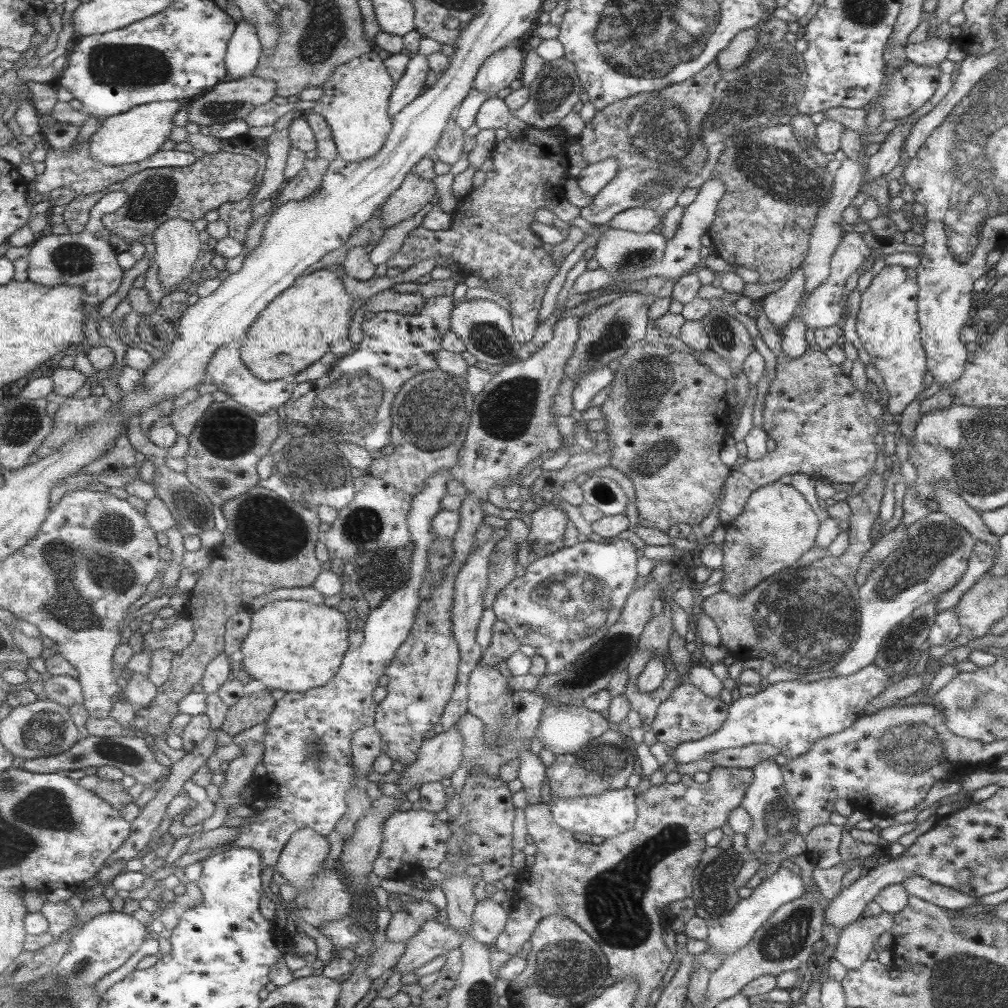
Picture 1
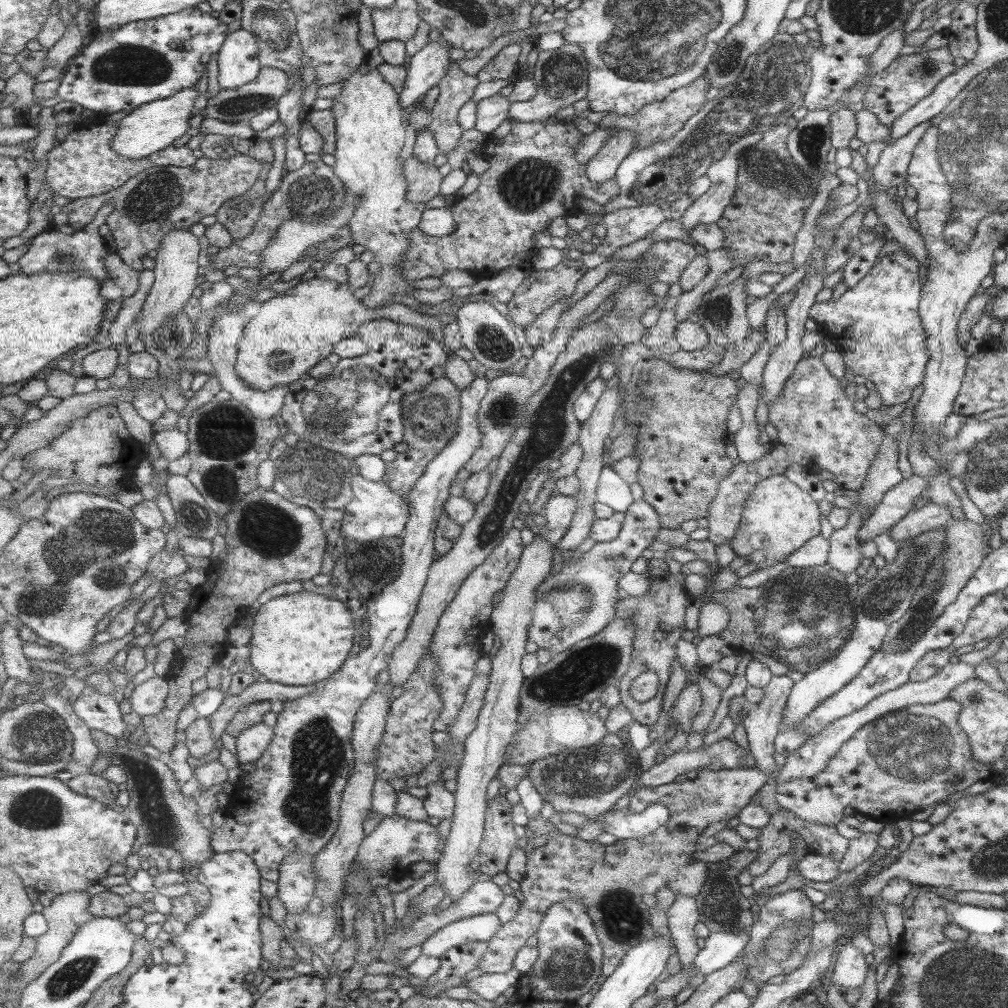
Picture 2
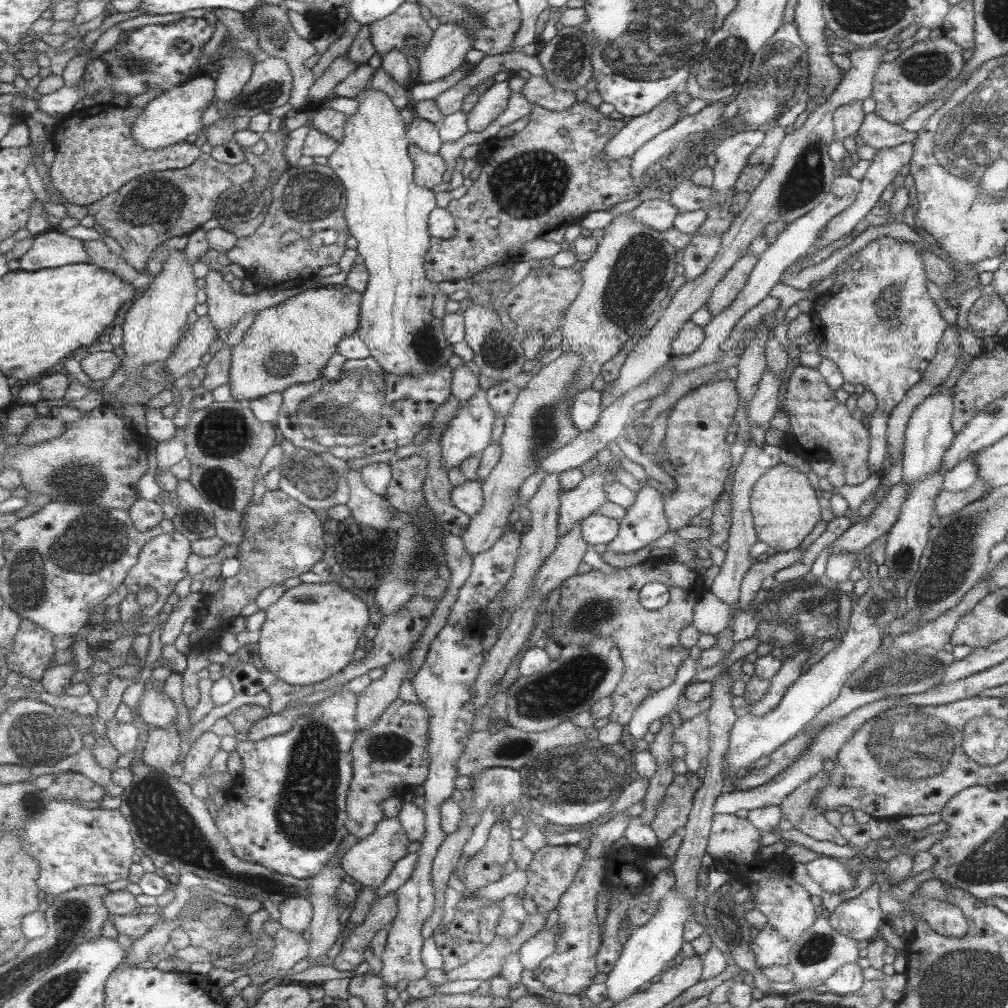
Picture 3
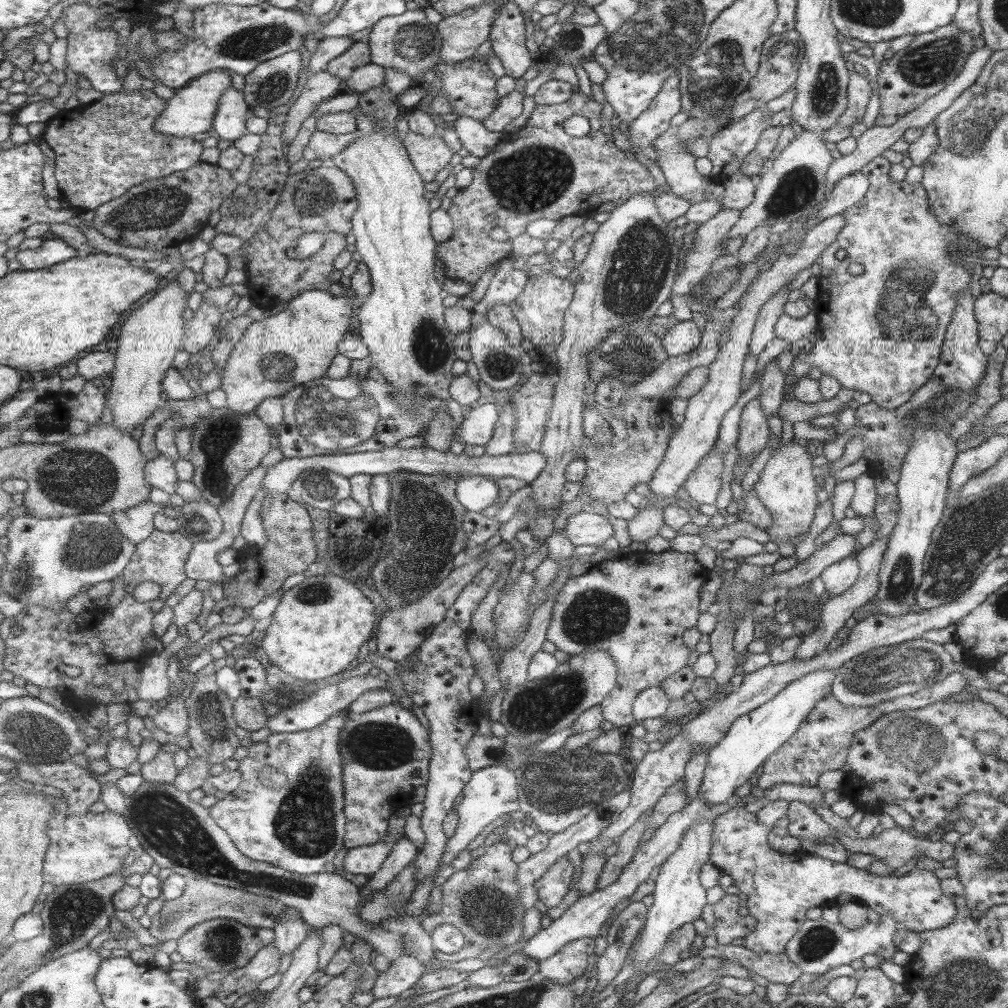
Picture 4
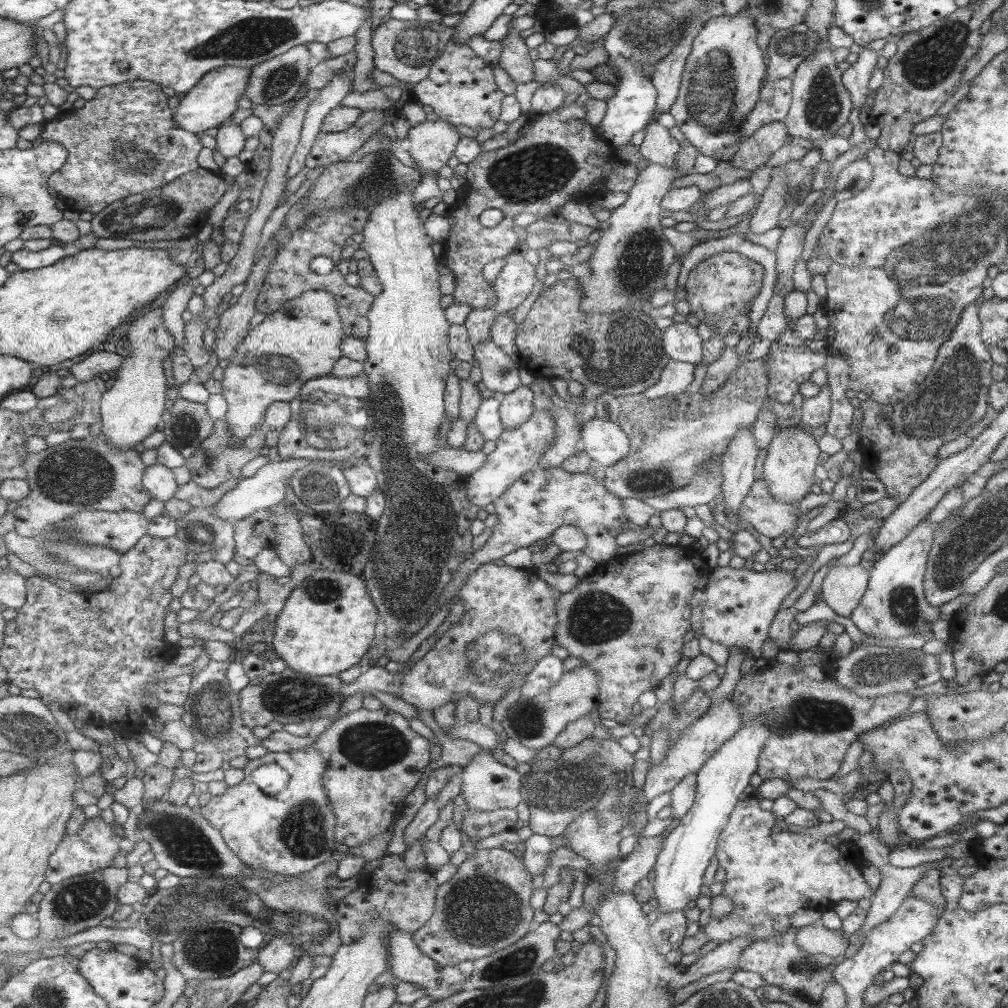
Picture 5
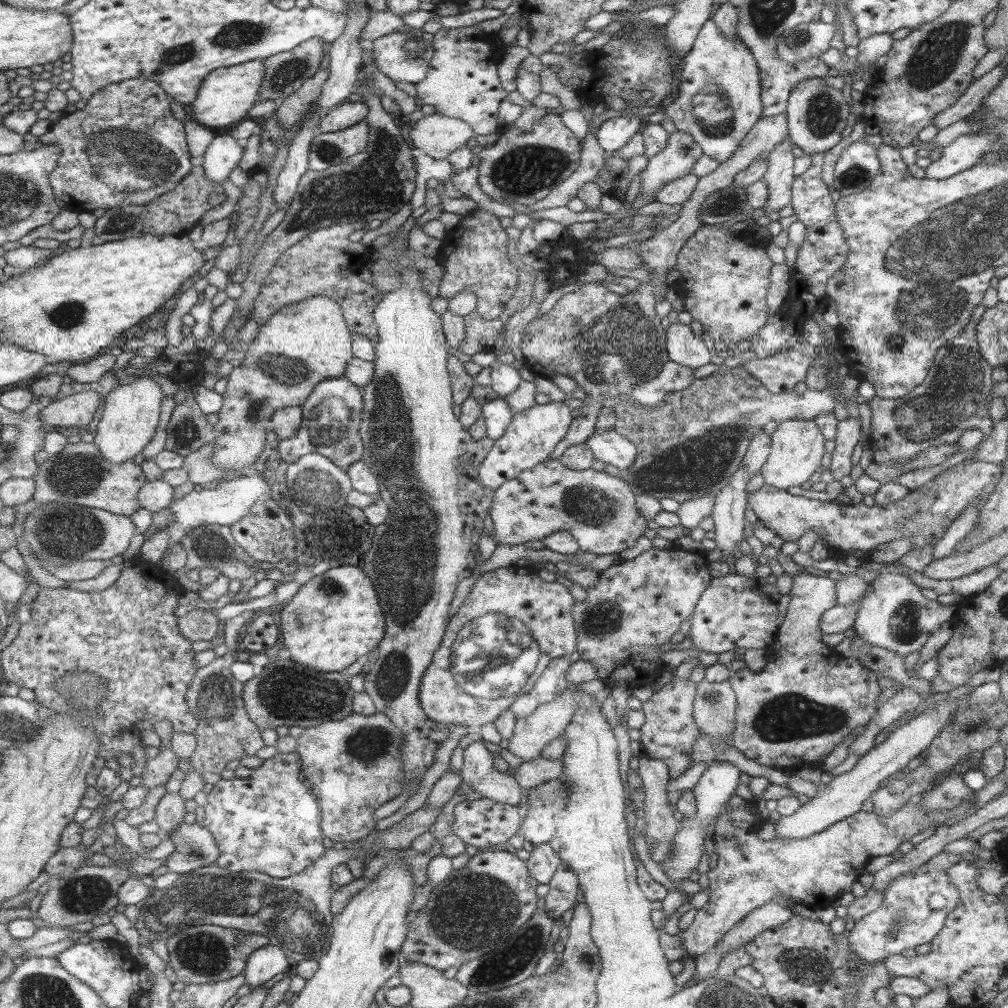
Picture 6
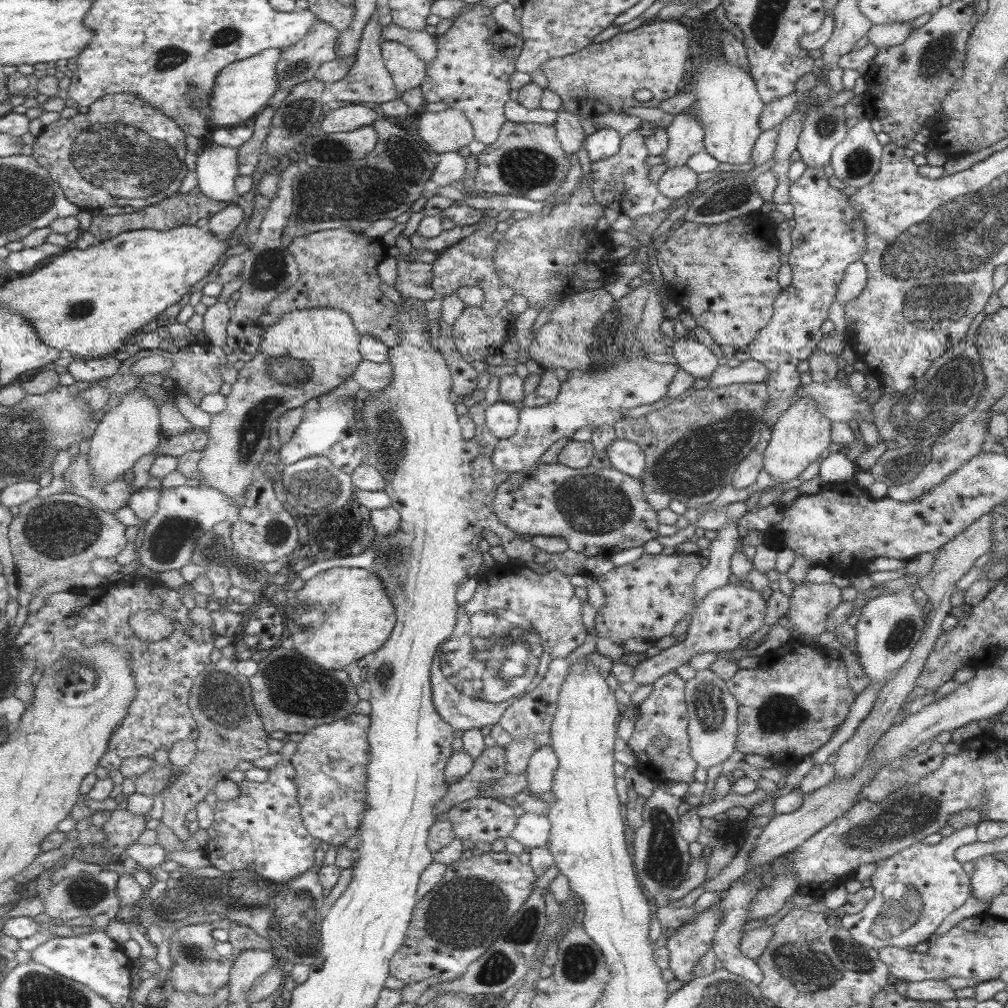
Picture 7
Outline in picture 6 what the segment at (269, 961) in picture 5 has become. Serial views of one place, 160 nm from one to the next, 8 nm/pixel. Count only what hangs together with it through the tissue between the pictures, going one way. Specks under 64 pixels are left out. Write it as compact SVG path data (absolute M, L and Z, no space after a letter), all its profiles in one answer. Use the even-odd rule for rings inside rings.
M272 943L252 954L252 958L248 960L245 974L248 985L254 989L269 982L279 972L285 973L292 969L293 963L285 952L285 948L281 947L279 943Z

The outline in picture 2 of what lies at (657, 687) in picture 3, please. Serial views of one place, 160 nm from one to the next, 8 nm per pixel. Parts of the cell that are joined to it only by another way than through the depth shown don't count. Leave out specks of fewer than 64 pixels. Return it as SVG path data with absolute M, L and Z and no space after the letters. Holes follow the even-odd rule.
M646 571L645 575L650 578L652 587L649 597L629 597L624 595L618 604L618 616L633 621L637 628L635 631L635 643L633 643L633 663L627 675L621 680L617 686L622 695L622 704L625 704L633 718L640 725L657 726L657 722L661 719L663 713L663 702L665 694L668 690L668 685L671 680L673 672L673 664L678 659L678 643L683 637L683 633L687 631L685 628L685 614L687 614L687 606L691 604L691 596L687 596L685 591L685 580L683 574L671 575L663 581L657 581L652 578L652 575ZM645 672L657 672L659 680L661 680L661 687L659 694L653 700L645 703L639 703L633 696L631 696L631 686L635 678L645 674Z

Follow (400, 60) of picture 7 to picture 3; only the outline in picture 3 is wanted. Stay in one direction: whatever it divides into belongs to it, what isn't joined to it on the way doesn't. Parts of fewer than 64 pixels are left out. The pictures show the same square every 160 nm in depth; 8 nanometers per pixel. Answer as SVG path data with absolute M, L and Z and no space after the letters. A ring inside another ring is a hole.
M404 2L392 15L370 24L372 41L380 56L395 49L417 58L427 52L435 31L427 26L421 16L421 5Z

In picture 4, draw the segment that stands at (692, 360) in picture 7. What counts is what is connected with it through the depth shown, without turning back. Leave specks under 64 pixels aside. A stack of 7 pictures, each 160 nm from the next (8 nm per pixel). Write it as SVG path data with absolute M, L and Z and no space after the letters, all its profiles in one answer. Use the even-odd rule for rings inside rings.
M679 321L665 334L663 343L670 357L692 353L702 341L701 328L691 321Z

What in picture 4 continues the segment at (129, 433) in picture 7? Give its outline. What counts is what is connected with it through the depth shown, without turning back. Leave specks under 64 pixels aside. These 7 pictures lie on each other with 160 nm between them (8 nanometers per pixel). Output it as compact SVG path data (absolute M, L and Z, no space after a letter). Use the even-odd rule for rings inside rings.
M171 281L155 296L141 305L136 311L126 316L125 323L121 326L117 338L116 367L110 374L113 379L107 405L113 414L113 422L122 430L133 432L135 427L143 424L157 408L164 403L163 379L166 372L174 365L175 357L180 353L186 341L185 307L189 306L189 290L179 281Z

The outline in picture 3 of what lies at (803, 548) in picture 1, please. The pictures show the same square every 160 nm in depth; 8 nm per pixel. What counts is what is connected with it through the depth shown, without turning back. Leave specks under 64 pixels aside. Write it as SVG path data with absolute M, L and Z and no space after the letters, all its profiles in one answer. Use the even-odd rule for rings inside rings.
M785 463L767 469L753 485L750 513L756 540L764 542L776 553L797 549L813 536L813 528L821 524L821 495L811 474L799 473Z

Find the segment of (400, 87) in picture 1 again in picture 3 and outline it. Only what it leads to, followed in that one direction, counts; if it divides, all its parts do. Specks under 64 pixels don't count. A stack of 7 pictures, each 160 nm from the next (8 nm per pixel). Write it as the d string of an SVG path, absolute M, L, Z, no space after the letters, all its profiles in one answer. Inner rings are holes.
M441 24L435 30L427 52L418 57L417 75L421 83L429 84L444 79L464 62L467 52L473 48L468 32L458 24Z

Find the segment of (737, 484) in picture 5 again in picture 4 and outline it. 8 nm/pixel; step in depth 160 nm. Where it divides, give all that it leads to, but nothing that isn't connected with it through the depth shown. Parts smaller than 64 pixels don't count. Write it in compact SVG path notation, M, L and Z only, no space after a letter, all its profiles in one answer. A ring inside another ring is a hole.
M755 398L747 401L742 408L738 438L735 444L739 460L737 460L735 466L743 461L746 456L758 454L766 446L769 428L761 405L760 400Z

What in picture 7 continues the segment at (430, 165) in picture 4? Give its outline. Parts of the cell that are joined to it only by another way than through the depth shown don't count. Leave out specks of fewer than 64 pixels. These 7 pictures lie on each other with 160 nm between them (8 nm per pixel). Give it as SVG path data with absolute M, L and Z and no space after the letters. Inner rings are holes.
M449 107L438 112L425 111L417 118L420 141L434 153L456 152L476 140L472 122L457 108Z

